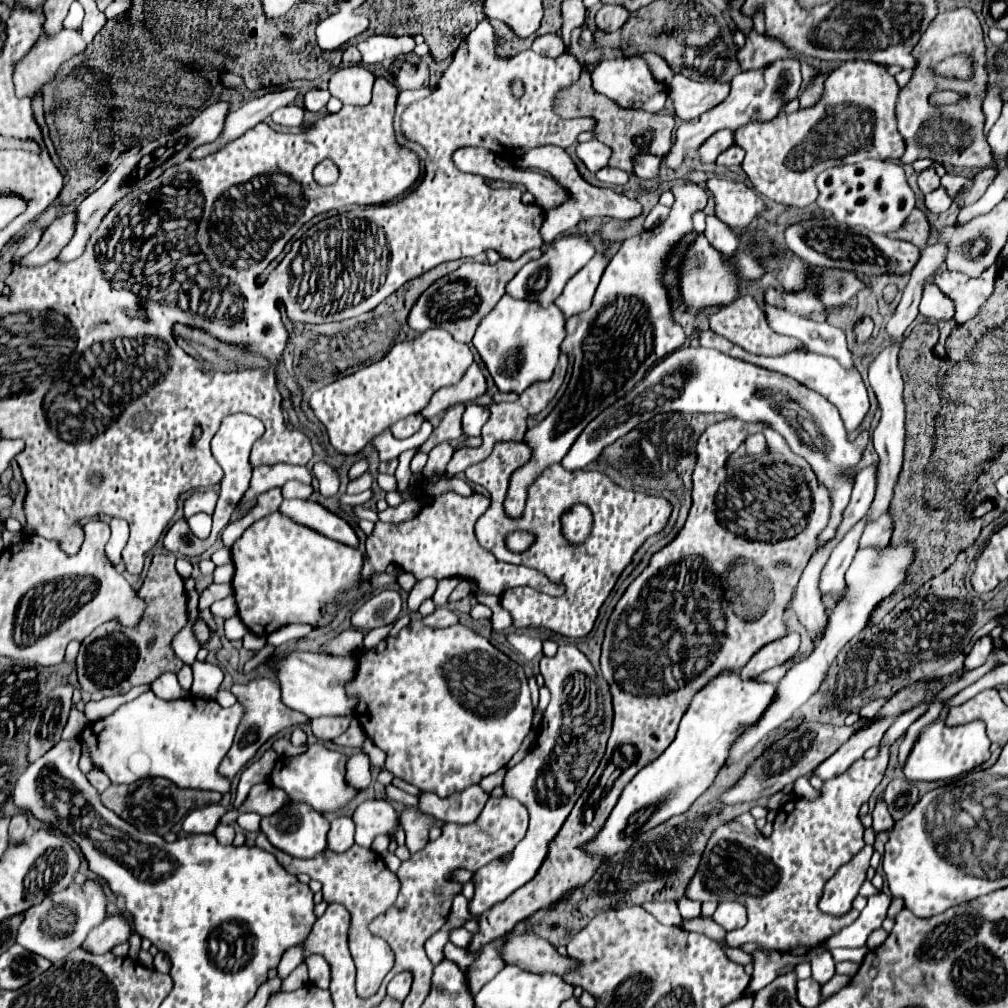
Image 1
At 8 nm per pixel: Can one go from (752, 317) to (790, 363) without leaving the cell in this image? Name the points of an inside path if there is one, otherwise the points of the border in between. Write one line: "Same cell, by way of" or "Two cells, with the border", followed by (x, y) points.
Two cells, with the border (710, 329), (730, 340), (745, 352), (756, 354), (757, 356), (784, 356), (789, 352), (806, 349)

